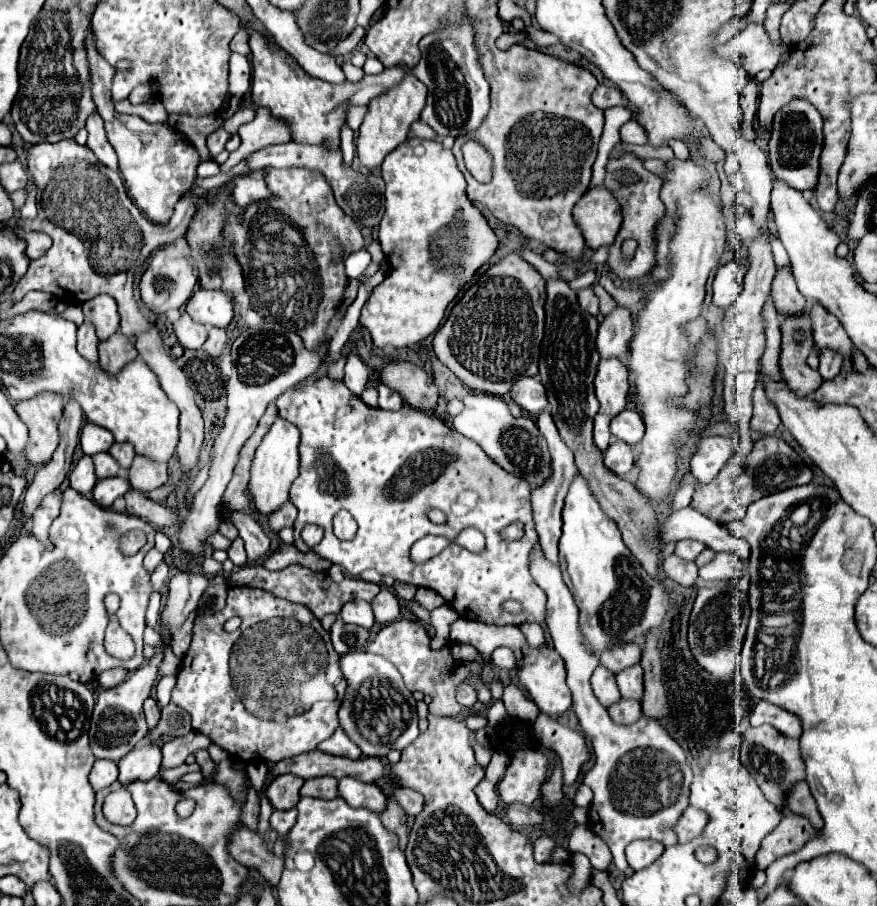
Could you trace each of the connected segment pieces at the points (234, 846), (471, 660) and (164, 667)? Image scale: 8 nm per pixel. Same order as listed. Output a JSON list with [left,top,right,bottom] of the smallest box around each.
[[231,826,283,888],[365,620,483,716],[159,644,181,676]]

